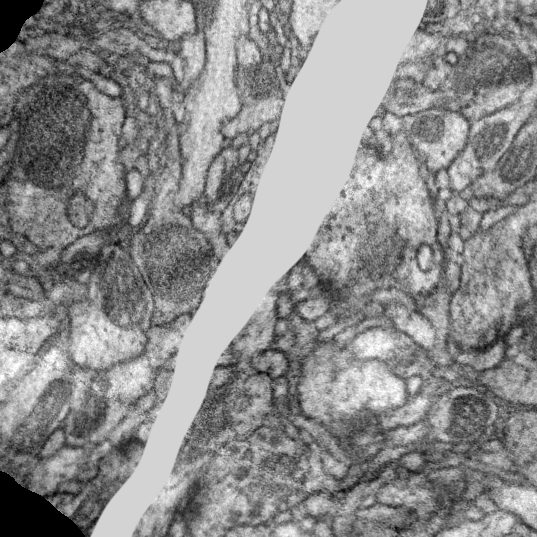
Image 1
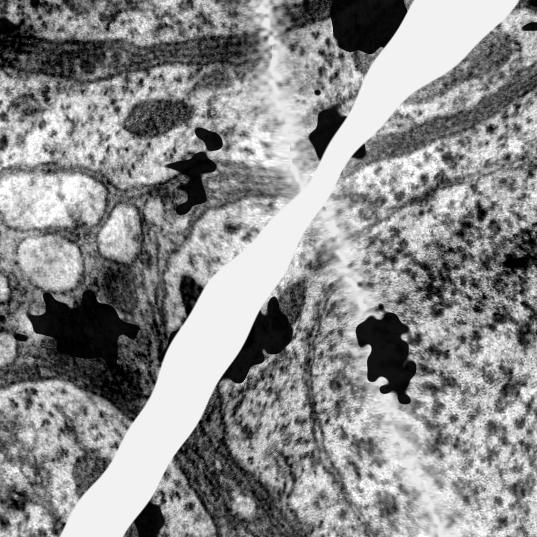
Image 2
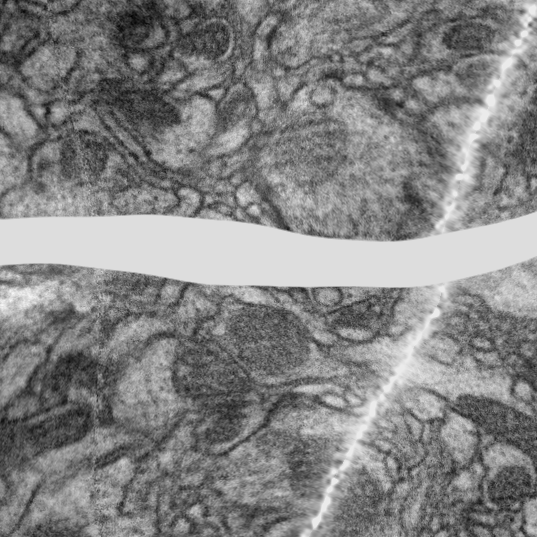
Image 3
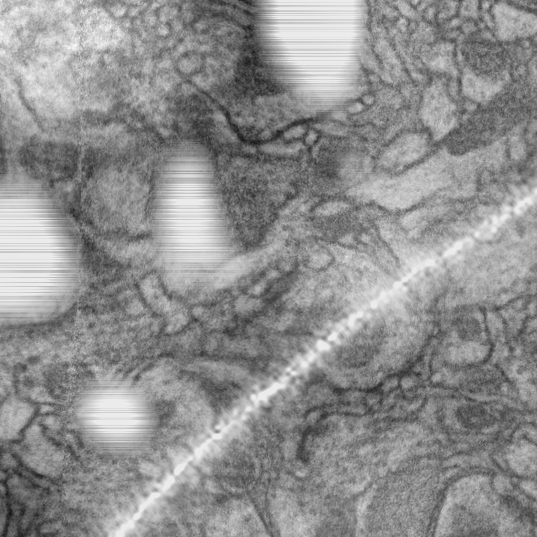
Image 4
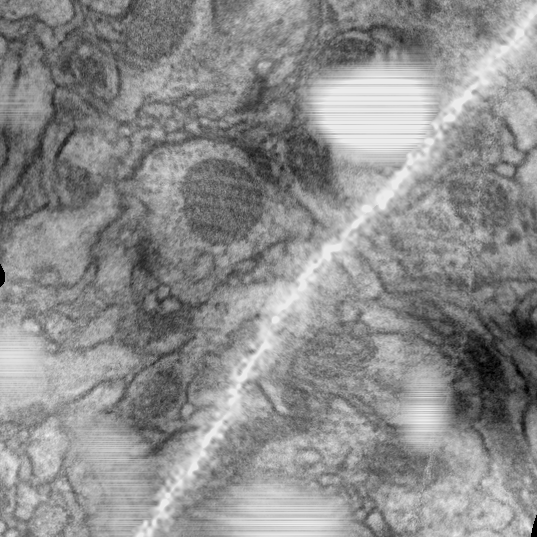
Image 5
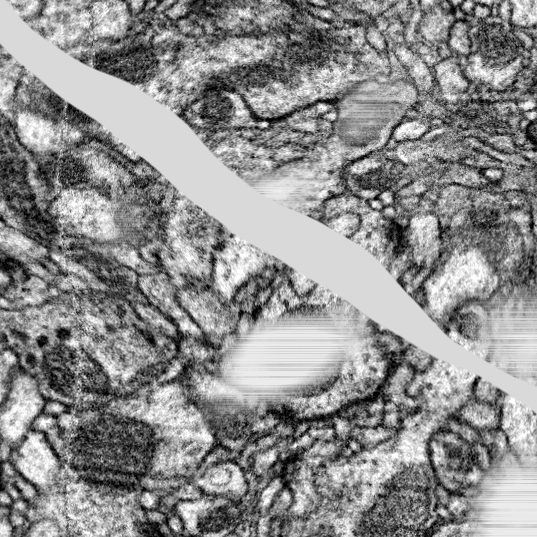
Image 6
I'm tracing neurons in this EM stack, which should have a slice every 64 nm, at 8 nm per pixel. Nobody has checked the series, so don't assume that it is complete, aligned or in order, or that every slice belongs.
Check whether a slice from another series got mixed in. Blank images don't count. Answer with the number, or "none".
2

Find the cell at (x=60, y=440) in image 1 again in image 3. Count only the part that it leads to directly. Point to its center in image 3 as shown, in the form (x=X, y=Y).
(x=14, y=410)

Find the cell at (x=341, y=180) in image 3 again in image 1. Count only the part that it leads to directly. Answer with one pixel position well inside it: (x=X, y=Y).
(x=373, y=209)

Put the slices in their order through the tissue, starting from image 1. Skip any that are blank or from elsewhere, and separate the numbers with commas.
1, 3, 4, 5, 6

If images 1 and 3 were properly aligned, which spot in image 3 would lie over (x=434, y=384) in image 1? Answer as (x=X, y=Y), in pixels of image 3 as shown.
(x=224, y=77)

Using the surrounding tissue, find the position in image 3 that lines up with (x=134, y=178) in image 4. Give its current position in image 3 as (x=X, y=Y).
(x=153, y=384)

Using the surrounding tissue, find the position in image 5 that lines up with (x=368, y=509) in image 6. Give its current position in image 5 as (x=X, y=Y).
(x=176, y=44)

